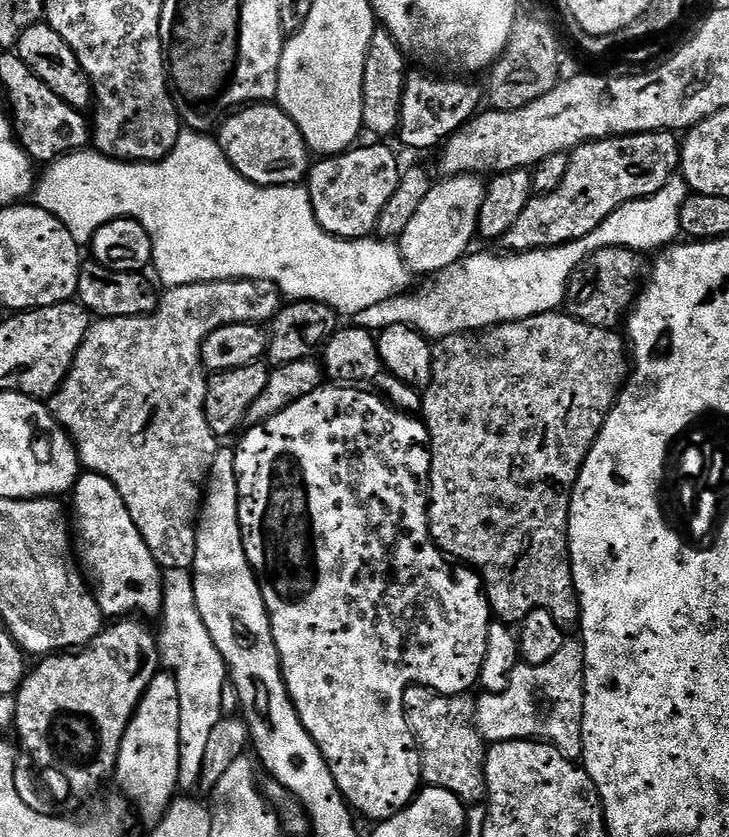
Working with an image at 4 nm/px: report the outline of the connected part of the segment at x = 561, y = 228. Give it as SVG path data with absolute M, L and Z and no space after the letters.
M635 132L632 136L607 136L604 140L589 140L581 144L571 153L570 170L566 170L566 178L562 178L562 186L553 192L533 195L532 201L518 214L518 222L510 226L510 230L502 238L505 249L517 252L536 252L540 248L557 248L559 244L569 244L575 240L586 238L614 210L635 200L645 200L647 196L658 194L666 186L666 182L677 175L680 166L679 139L671 132Z

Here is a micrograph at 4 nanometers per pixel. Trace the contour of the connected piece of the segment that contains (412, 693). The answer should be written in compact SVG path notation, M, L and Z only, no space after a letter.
M413 686L404 695L404 713L420 749L423 783L448 790L464 805L483 805L488 794L484 773L486 741L476 728L476 700L468 694L446 696L430 688Z

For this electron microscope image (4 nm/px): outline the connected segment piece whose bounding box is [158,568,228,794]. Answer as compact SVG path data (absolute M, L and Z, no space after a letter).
M167 569L164 577L164 607L158 627L158 643L163 667L176 677L178 702L182 710L180 719L180 761L178 762L178 788L181 793L192 794L200 788L202 760L206 758L206 745L210 733L220 721L222 710L222 686L228 679L224 659L198 614L198 602L194 598L194 582L191 571Z

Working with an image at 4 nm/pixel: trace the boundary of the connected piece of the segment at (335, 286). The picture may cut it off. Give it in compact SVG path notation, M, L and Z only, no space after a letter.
M191 130L181 131L174 150L165 160L155 162L129 162L127 160L112 160L109 156L103 156L95 150L82 152L71 152L69 156L62 156L59 160L52 161L39 173L34 185L34 203L36 207L54 214L61 222L68 227L74 242L81 246L91 245L94 234L102 226L106 226L112 220L136 220L150 234L152 243L152 264L160 275L159 283L168 288L177 288L183 284L205 284L211 280L269 280L280 289L285 297L292 300L317 300L328 304L336 312L351 318L370 306L378 306L378 302L391 300L397 294L404 294L409 291L408 263L402 258L399 243L379 238L365 238L362 240L339 240L336 236L330 236L314 218L314 210L310 206L308 189L304 186L265 188L248 181L234 168L224 156L220 148L219 139L202 132Z

